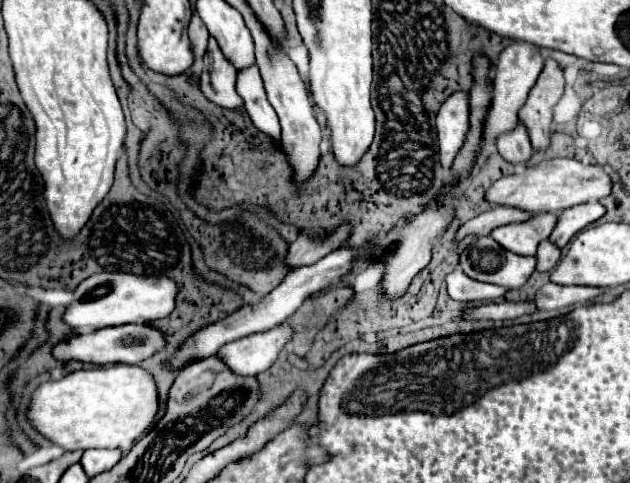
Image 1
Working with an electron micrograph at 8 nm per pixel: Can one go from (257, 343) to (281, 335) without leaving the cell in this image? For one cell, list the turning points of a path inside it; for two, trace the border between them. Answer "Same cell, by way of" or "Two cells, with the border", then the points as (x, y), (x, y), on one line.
Same cell, by way of (269, 339)

